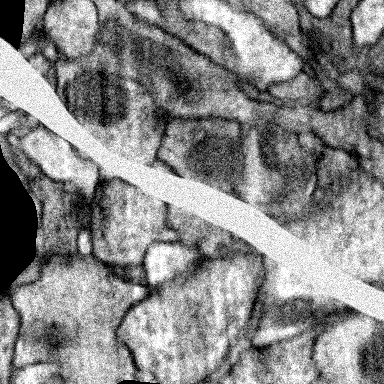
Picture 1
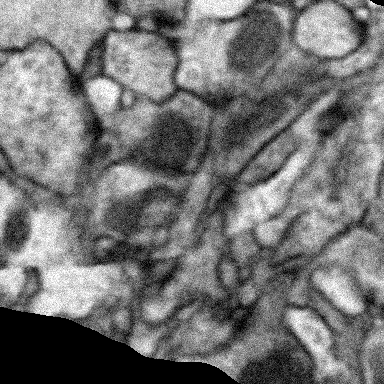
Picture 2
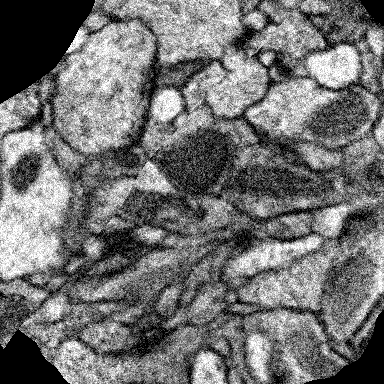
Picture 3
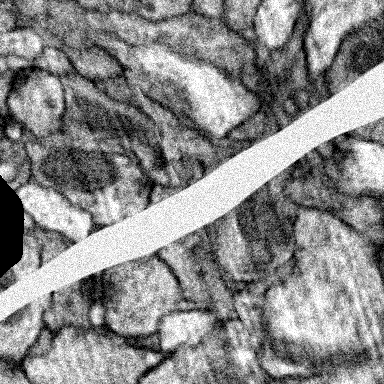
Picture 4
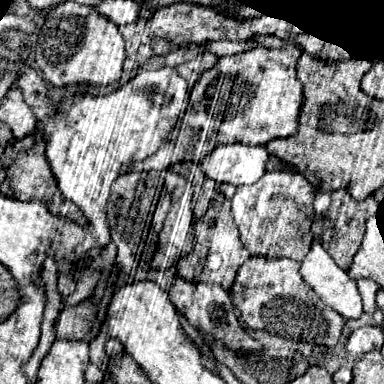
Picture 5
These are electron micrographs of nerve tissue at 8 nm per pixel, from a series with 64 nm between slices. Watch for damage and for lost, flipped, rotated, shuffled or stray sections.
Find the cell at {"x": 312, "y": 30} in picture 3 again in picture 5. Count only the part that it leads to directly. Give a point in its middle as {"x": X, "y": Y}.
{"x": 345, "y": 223}

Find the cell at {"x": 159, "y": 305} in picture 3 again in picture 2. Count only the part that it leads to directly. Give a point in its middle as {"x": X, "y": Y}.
{"x": 228, "y": 274}

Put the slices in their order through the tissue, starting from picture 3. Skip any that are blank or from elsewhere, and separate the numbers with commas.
3, 2, 1, 4, 5

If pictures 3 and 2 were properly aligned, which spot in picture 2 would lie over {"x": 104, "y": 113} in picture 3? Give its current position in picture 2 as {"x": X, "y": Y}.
{"x": 52, "y": 130}

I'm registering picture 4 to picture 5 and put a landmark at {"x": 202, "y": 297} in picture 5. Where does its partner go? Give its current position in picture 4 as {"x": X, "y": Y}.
{"x": 169, "y": 143}

